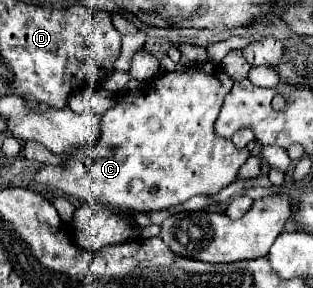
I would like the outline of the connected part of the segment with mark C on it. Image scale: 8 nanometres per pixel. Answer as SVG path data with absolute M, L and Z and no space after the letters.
M207 61L187 67L183 73L163 71L135 103L125 103L121 97L117 105L103 115L103 131L99 145L93 149L81 149L73 157L65 159L65 167L45 165L37 173L39 185L61 189L65 195L75 195L87 201L101 201L121 209L135 209L141 213L161 211L191 199L193 195L219 193L227 183L237 179L239 167L249 157L249 151L239 151L229 139L219 139L213 131L213 123L219 115L225 95L231 91L233 79L215 63Z

